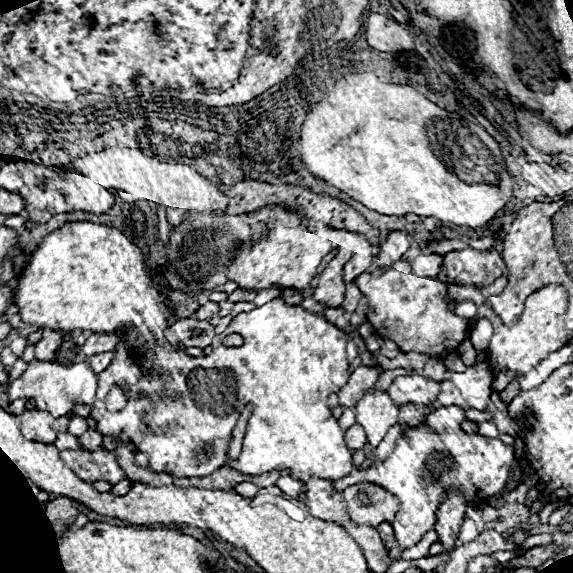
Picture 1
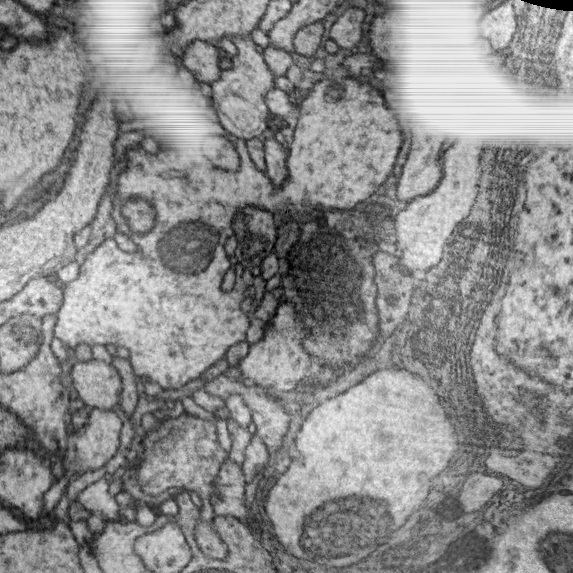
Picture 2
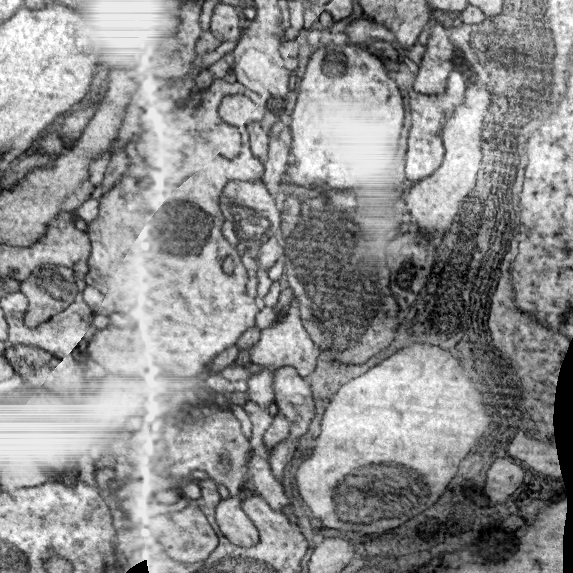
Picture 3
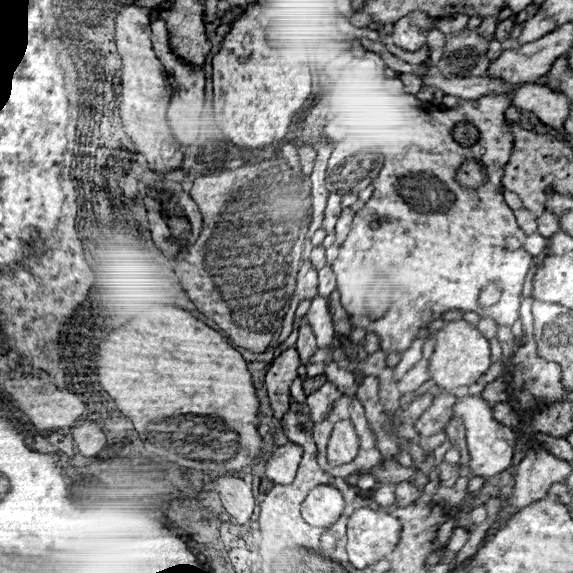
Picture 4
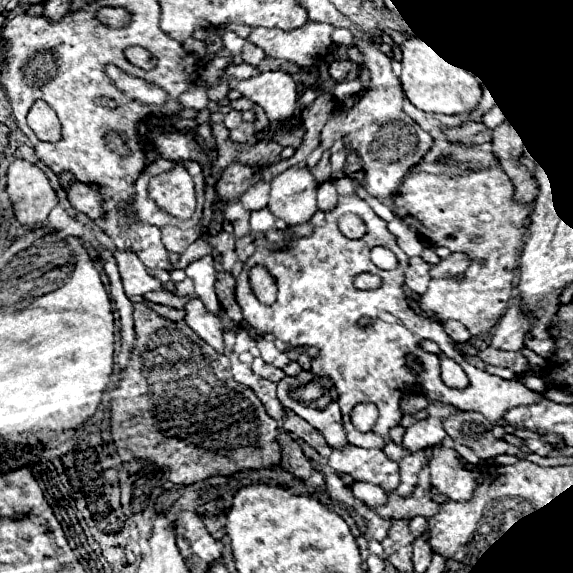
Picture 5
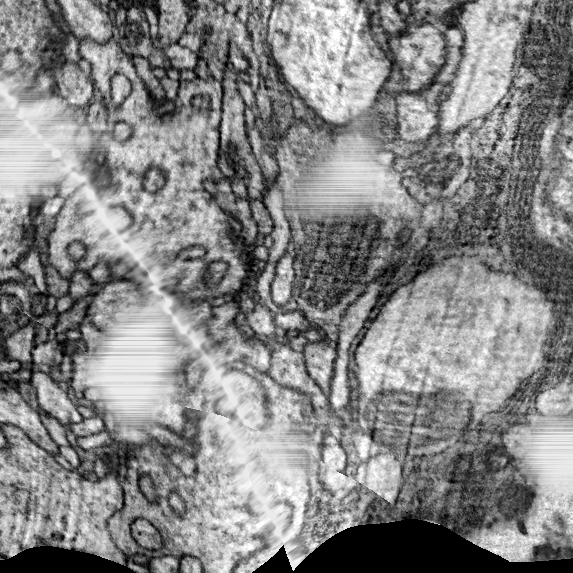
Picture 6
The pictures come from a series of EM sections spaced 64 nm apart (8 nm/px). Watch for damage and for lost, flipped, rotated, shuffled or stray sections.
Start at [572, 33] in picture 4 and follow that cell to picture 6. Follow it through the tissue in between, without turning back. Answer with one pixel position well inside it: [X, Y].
[180, 218]

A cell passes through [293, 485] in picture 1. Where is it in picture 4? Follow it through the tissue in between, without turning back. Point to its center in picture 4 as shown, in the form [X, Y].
[536, 245]

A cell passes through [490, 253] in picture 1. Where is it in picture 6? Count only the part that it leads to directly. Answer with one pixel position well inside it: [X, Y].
[334, 459]

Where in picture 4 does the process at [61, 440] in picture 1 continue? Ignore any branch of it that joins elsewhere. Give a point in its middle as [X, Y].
[420, 57]

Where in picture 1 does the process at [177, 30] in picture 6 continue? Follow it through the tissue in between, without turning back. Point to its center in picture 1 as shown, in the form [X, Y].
[36, 425]

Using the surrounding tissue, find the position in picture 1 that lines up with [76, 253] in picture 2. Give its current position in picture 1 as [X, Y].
[264, 489]

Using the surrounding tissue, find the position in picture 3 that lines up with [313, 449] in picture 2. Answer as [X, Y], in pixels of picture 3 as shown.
[335, 426]

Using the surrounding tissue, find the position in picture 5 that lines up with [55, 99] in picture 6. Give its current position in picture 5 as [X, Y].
[512, 340]

